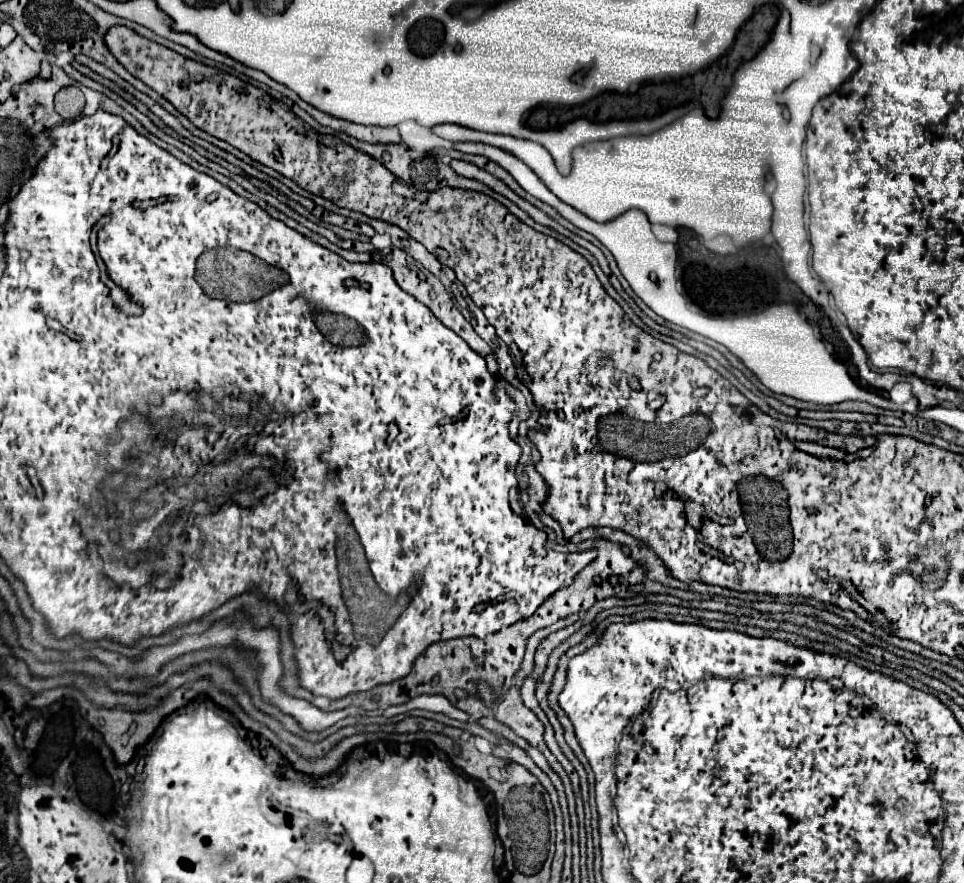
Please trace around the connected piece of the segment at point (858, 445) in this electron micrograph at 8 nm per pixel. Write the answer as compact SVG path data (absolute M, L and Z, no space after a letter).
M850 435L850 437L842 437L840 447L844 447L848 453L852 453L854 457L858 457L858 449L862 449L862 437Z

